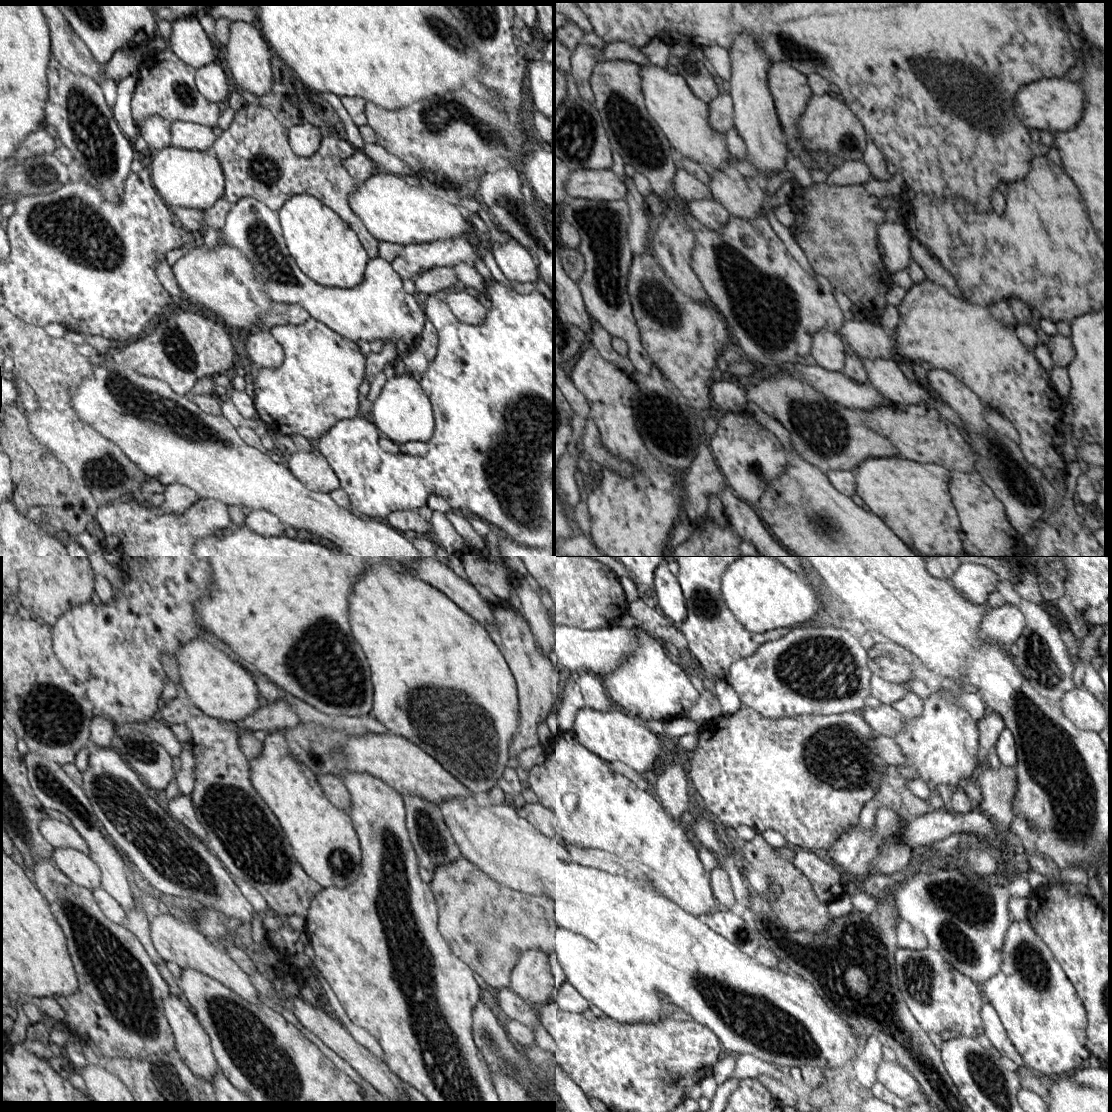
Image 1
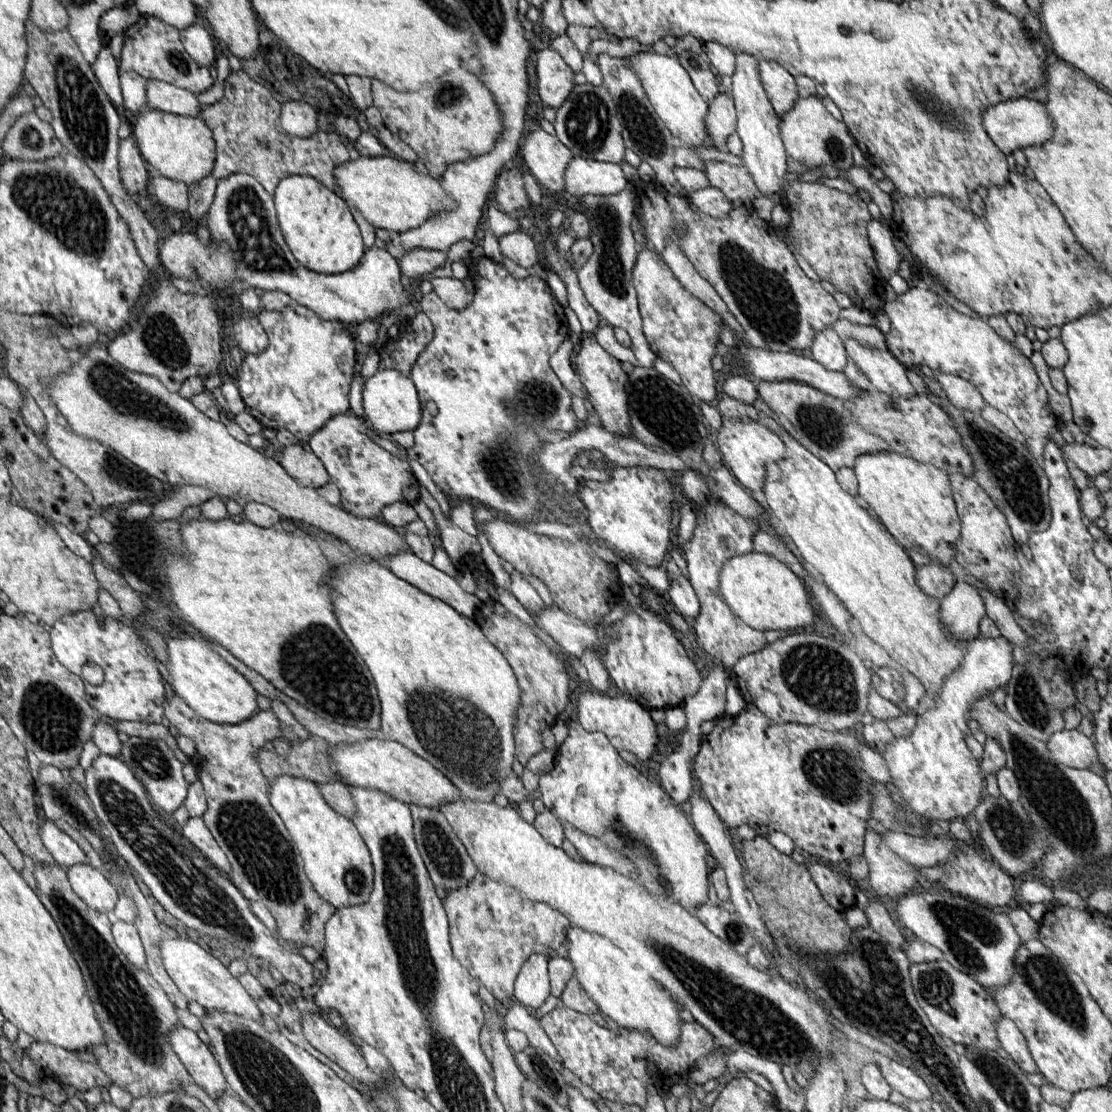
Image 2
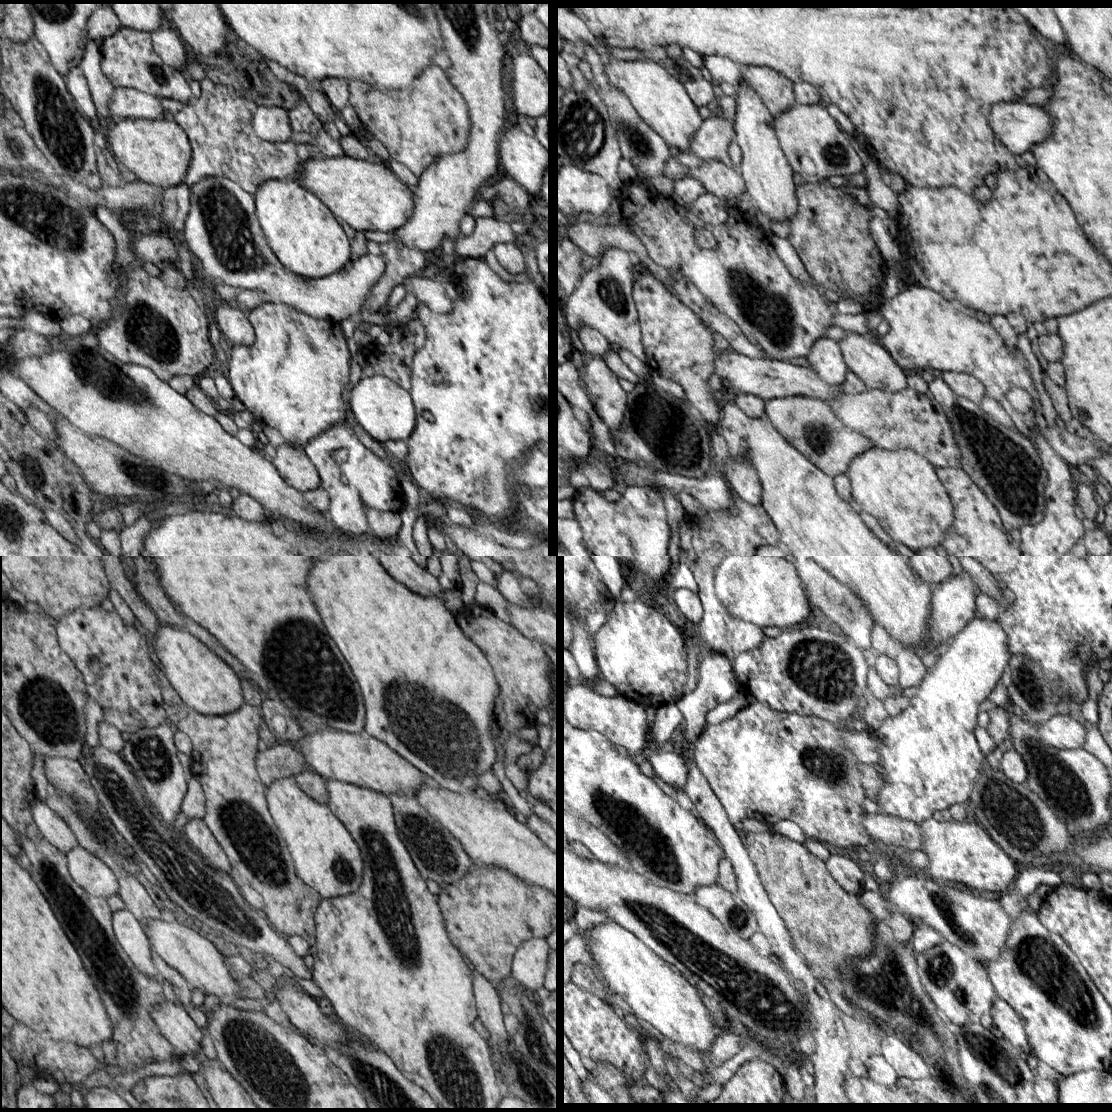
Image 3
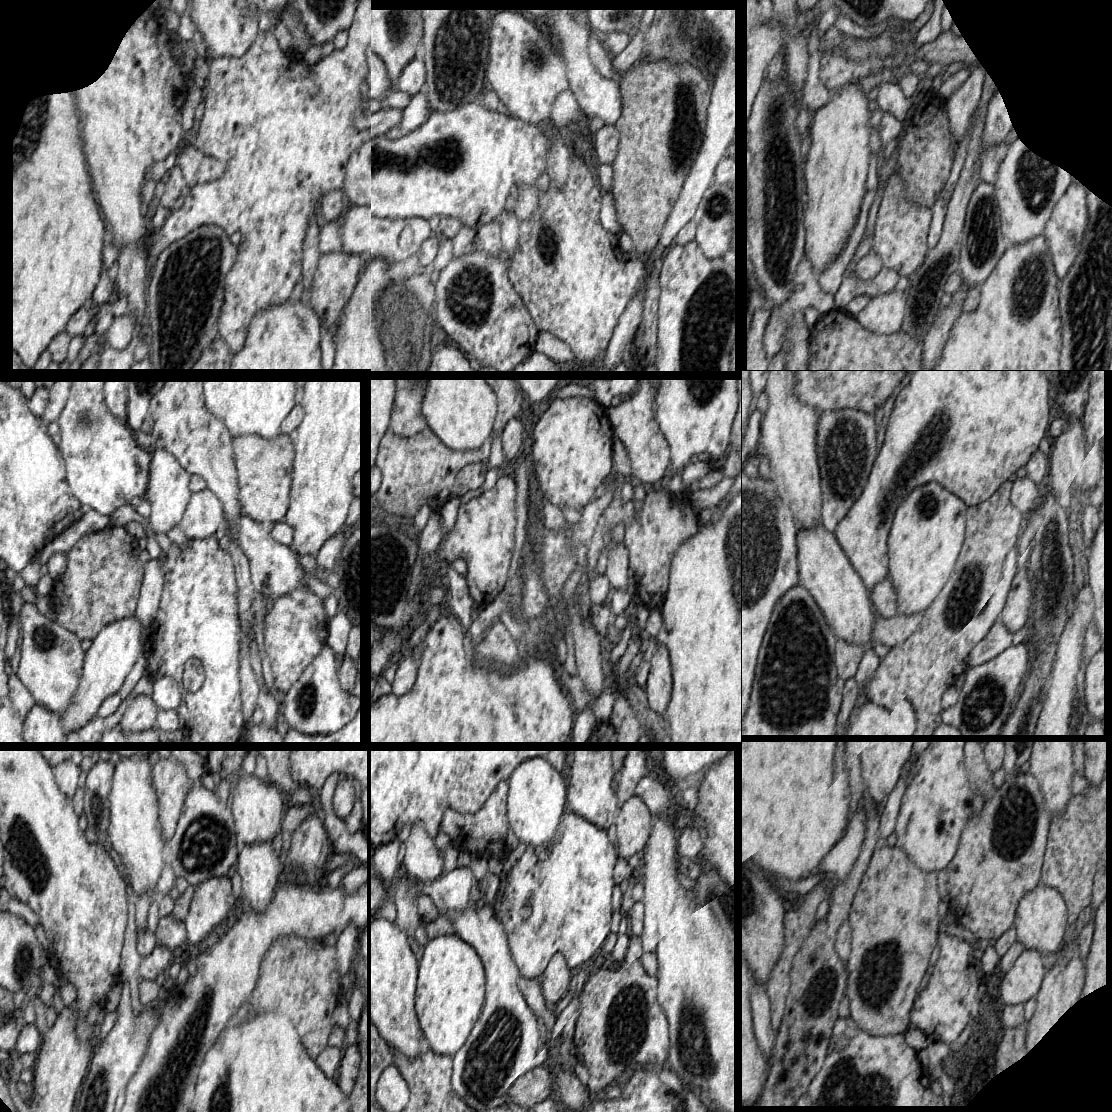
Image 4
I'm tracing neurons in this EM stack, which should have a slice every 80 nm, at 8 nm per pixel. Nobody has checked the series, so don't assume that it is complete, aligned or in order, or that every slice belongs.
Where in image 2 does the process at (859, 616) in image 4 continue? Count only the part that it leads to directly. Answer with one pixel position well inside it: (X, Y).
(384, 765)

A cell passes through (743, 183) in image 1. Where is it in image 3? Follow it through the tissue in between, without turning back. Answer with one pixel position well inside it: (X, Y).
(720, 181)

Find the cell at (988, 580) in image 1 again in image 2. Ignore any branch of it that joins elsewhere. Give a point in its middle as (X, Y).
(961, 612)

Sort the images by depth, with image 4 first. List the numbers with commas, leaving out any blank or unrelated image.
4, 3, 2, 1

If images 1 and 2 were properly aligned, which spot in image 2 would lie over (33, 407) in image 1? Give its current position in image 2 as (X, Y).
(31, 412)

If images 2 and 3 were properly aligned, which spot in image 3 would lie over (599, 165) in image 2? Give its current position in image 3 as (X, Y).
(595, 179)

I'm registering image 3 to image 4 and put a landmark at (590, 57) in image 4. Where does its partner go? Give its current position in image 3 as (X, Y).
(924, 912)

